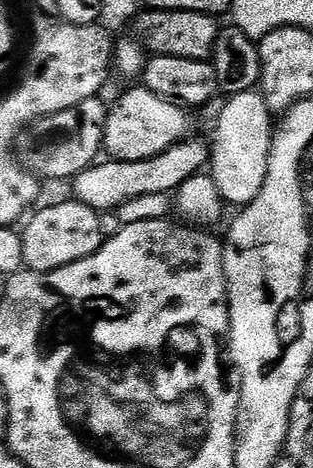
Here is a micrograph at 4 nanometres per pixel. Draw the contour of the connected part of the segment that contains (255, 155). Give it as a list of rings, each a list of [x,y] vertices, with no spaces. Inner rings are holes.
[[[255,90],[230,95],[226,101],[223,111],[219,114],[219,123],[215,126],[215,143],[212,141],[209,146],[209,175],[216,182],[224,203],[231,205],[232,202],[235,208],[242,208],[259,195],[265,184],[265,176],[269,172],[273,111],[267,106],[267,101],[263,99],[262,93]]]

